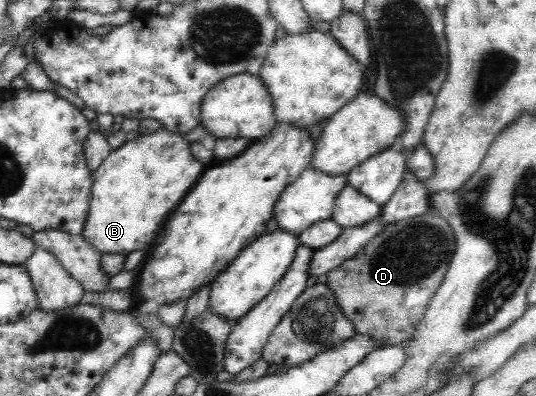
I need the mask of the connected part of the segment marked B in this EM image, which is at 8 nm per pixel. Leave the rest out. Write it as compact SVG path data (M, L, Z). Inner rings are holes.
M164 127L148 135L140 135L135 141L126 141L122 147L113 150L92 177L89 189L90 209L81 233L83 239L100 255L119 254L126 257L132 251L148 250L163 223L169 219L187 195L187 191L197 183L199 175L203 173L203 165L195 161L189 145L183 135L167 131Z

